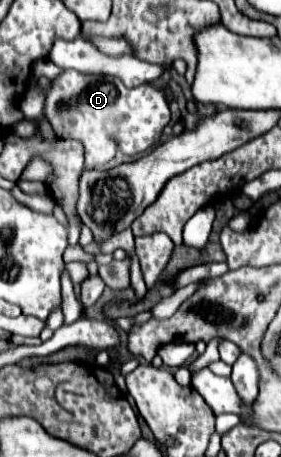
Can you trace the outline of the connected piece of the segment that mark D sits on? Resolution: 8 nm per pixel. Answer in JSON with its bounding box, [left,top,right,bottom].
[44,71,170,169]

